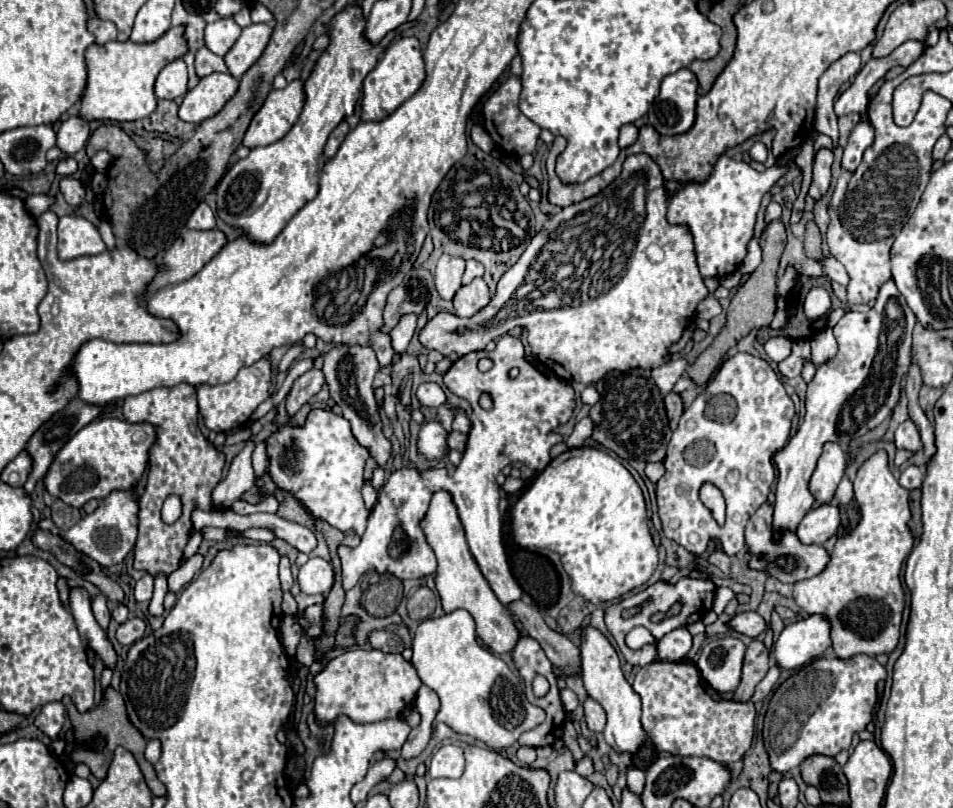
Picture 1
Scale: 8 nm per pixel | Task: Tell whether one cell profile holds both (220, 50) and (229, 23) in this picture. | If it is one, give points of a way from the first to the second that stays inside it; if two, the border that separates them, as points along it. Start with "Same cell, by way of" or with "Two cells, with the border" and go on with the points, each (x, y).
Same cell, by way of (216, 44), (227, 33)

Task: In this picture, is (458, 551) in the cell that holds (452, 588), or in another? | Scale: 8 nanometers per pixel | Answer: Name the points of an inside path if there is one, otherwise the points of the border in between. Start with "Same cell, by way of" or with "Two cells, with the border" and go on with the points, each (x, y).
Same cell, by way of (454, 570)

